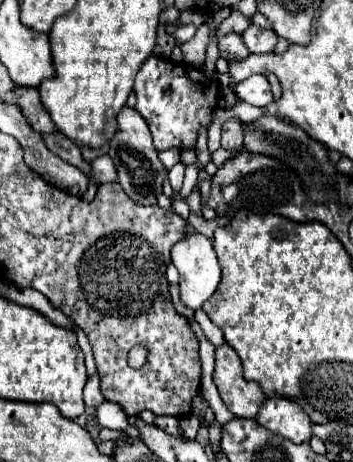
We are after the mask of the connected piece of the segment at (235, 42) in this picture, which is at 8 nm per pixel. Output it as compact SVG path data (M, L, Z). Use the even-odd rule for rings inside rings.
M226 33L218 37L218 49L224 59L244 59L248 57L248 49L240 37L240 33Z

